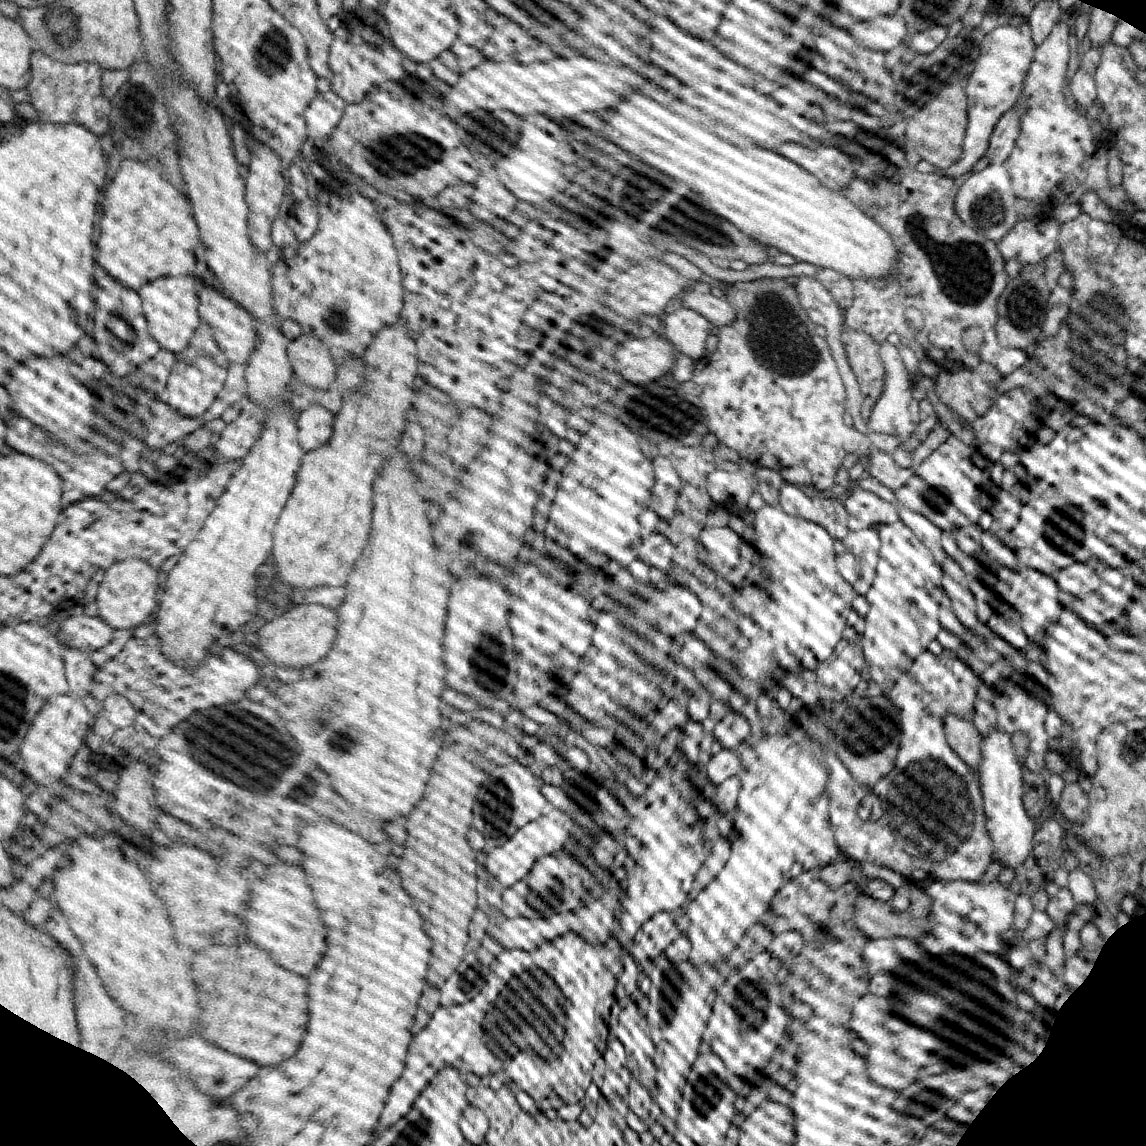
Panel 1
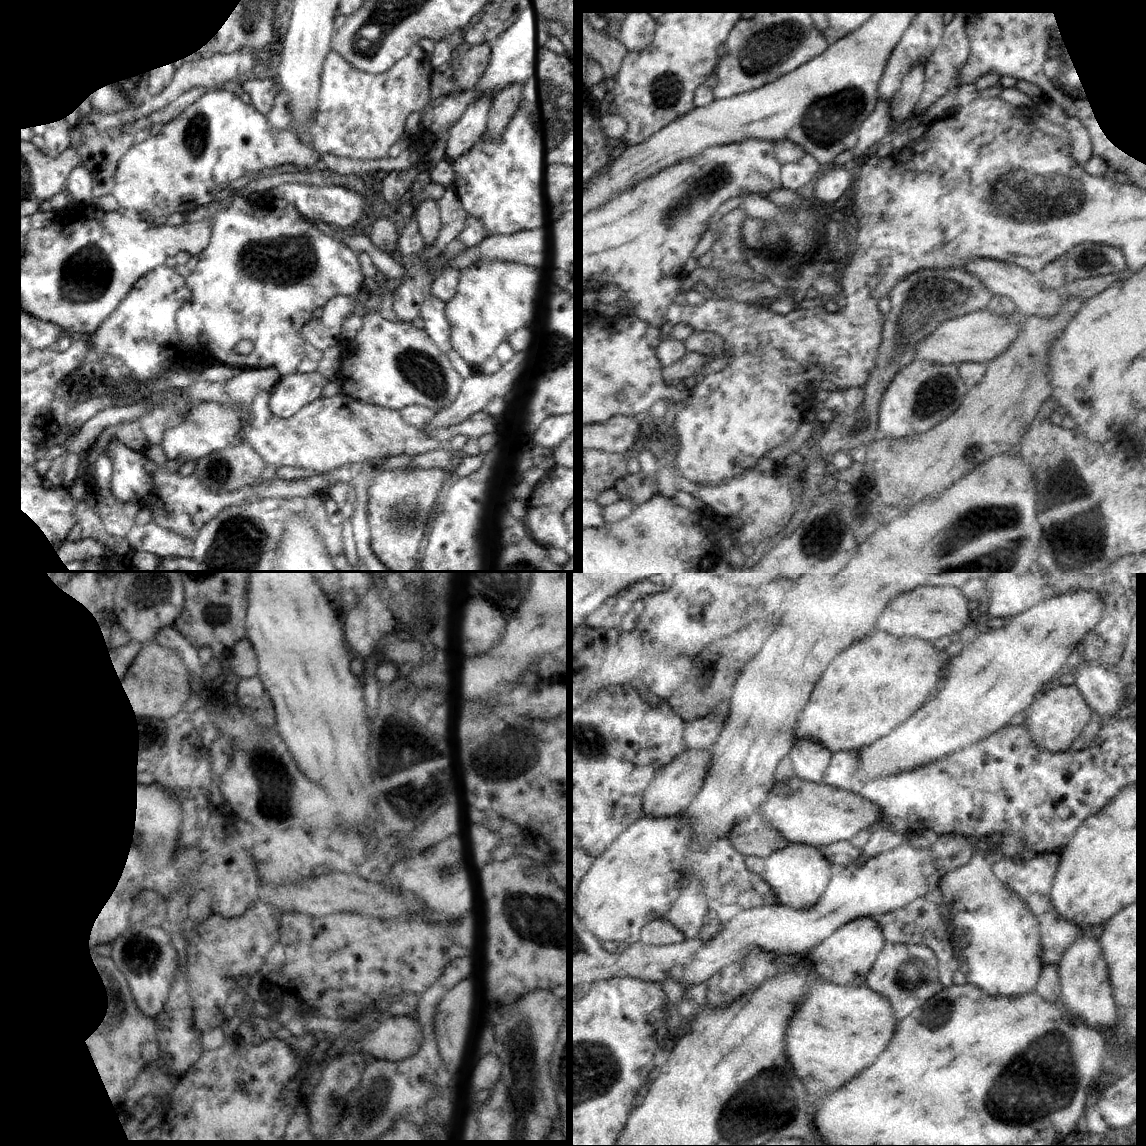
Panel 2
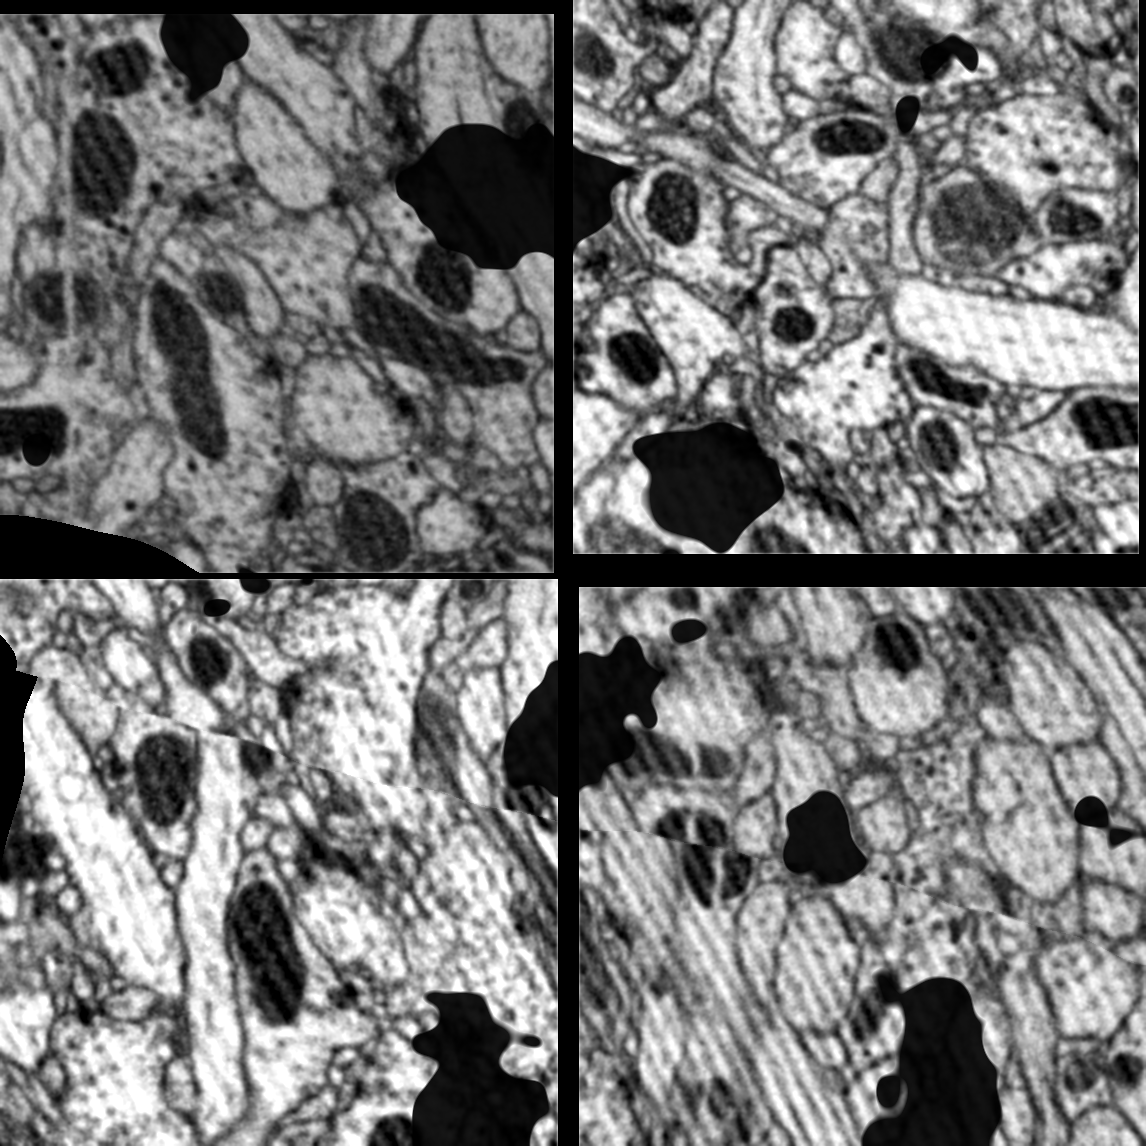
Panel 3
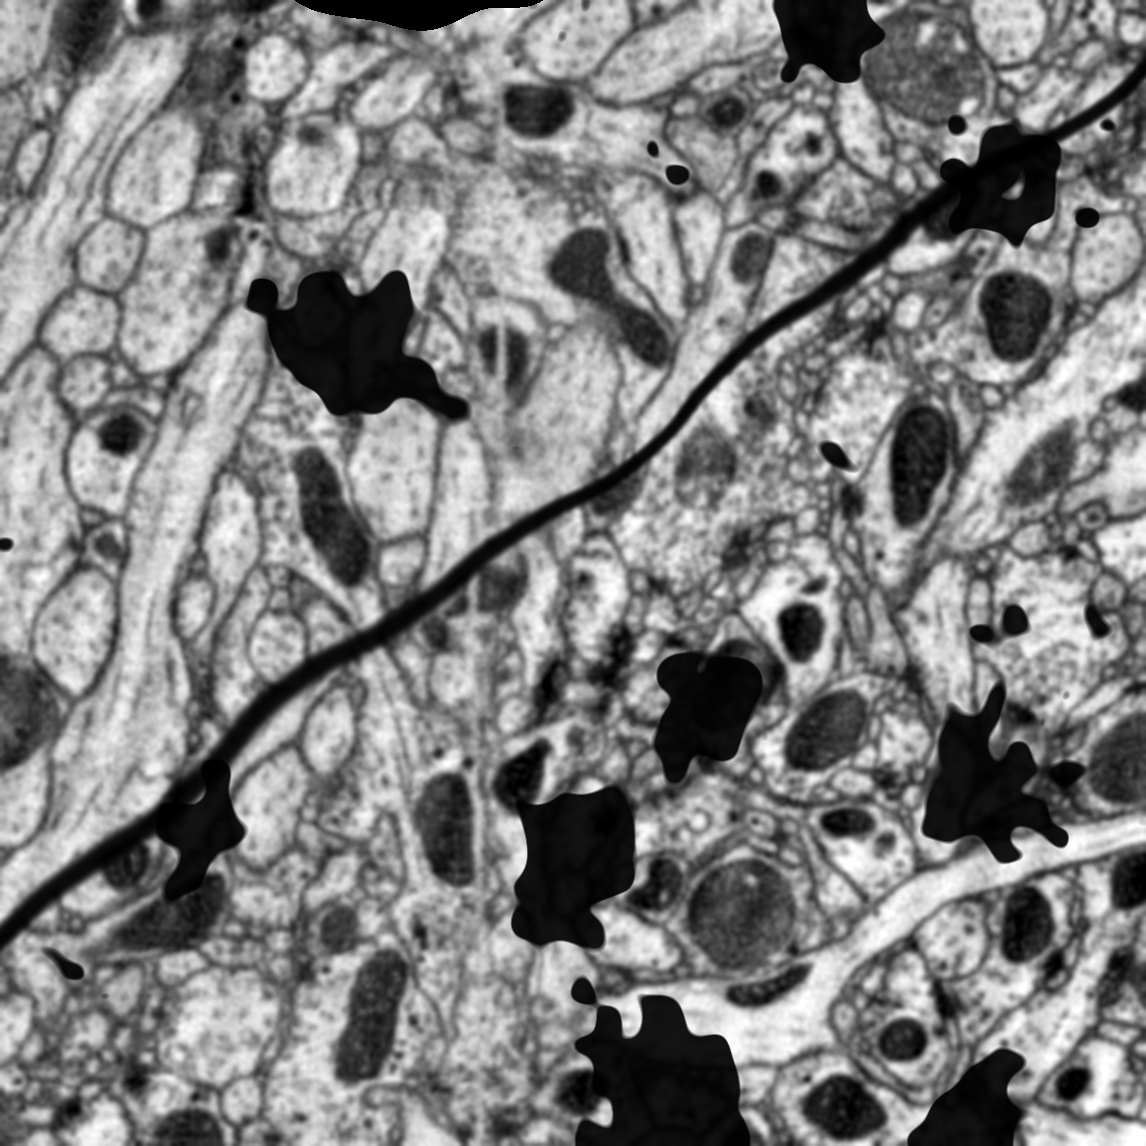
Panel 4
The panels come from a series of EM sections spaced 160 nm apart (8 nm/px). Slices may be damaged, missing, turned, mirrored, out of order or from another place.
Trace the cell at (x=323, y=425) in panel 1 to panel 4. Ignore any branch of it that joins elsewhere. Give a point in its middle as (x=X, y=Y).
(x=398, y=564)

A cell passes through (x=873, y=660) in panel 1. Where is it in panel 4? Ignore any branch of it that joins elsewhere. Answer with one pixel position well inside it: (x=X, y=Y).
(x=906, y=739)

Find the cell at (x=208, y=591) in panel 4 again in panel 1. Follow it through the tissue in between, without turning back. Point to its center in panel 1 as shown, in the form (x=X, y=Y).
(x=170, y=308)

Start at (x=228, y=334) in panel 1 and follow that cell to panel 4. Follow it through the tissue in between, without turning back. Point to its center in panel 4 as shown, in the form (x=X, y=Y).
(x=275, y=648)

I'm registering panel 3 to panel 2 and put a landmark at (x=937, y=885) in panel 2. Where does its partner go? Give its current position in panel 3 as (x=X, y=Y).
(x=1013, y=1024)

